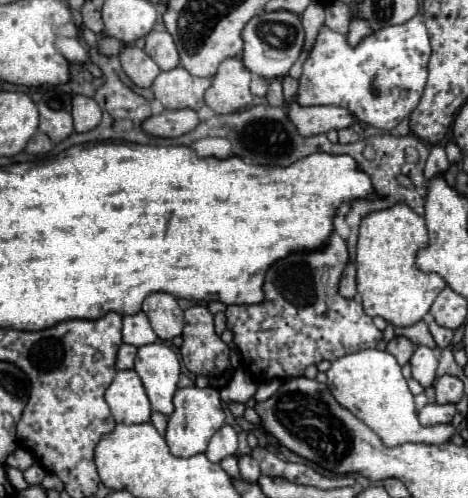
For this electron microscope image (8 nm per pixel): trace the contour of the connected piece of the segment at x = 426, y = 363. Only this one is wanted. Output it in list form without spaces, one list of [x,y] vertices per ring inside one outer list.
[[[425,345],[415,347],[409,365],[411,365],[413,379],[417,379],[423,387],[433,385],[438,367],[438,357],[435,349],[429,349]]]

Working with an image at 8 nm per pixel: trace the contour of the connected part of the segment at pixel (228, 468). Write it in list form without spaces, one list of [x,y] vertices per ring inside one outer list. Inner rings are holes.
[[[235,455],[225,457],[225,461],[221,461],[221,467],[225,469],[225,473],[227,473],[231,479],[235,479],[235,481],[241,479],[241,473],[239,473],[239,467],[237,467],[237,457],[235,457]]]

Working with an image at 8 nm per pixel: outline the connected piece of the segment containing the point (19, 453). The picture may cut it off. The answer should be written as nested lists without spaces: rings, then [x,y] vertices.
[[[15,449],[9,457],[7,457],[7,465],[11,465],[11,467],[15,467],[15,469],[19,469],[19,471],[25,471],[27,467],[31,467],[35,463],[35,457],[31,455],[31,451],[27,451],[27,449]]]

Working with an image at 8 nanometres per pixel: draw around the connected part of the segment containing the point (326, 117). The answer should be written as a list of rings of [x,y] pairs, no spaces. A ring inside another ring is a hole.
[[[295,101],[289,105],[289,119],[303,137],[327,133],[331,129],[345,129],[359,121],[345,107],[301,107]]]

